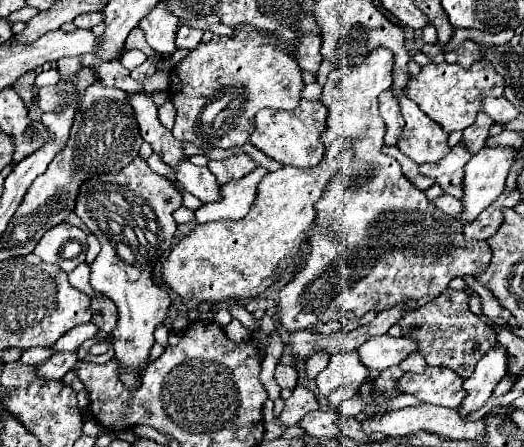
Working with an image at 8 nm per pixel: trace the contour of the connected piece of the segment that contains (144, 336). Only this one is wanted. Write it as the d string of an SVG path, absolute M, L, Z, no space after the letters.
M141 156L133 158L133 162L127 164L119 172L101 174L101 176L85 180L79 188L79 194L77 194L75 214L87 224L87 228L101 242L101 252L91 262L91 286L93 286L93 290L109 296L119 310L119 322L117 322L115 330L111 332L113 338L115 338L113 350L115 350L115 360L121 362L121 370L123 370L121 380L129 388L139 386L137 376L139 376L141 368L147 364L149 348L155 342L153 340L153 330L155 330L157 324L163 322L165 312L167 312L169 304L172 304L172 300L165 294L165 290L151 282L151 270L153 270L153 264L157 262L157 258L161 260L161 258L165 258L165 254L169 254L169 246L173 244L173 236L175 236L175 228L177 228L171 214L181 204L183 204L183 198L177 192L177 188L173 186L173 182L169 178L163 178L163 176L155 174L147 166L147 160L141 158Z

